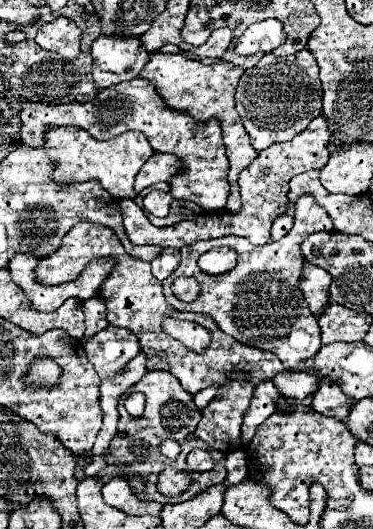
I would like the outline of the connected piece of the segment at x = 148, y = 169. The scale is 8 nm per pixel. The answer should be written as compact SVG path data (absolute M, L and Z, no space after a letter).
M152 154L136 176L136 182L134 182L136 194L140 194L144 188L148 188L156 182L168 182L170 176L178 170L180 170L180 162L178 162L176 156Z

